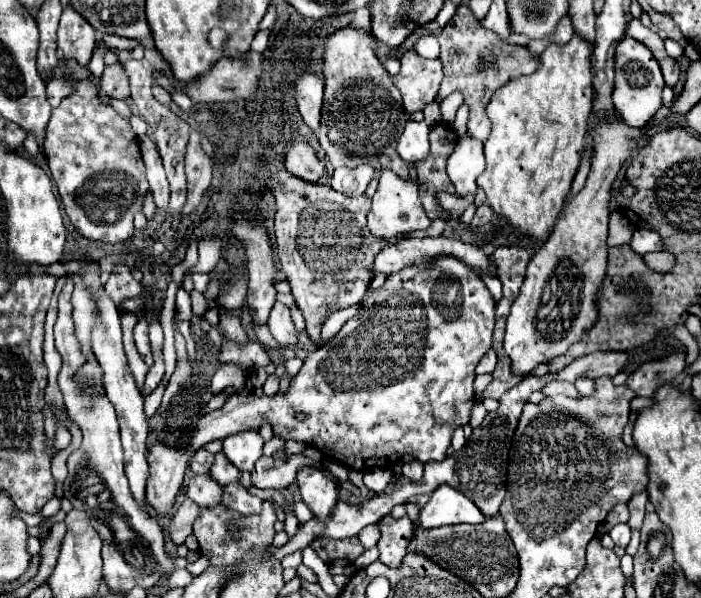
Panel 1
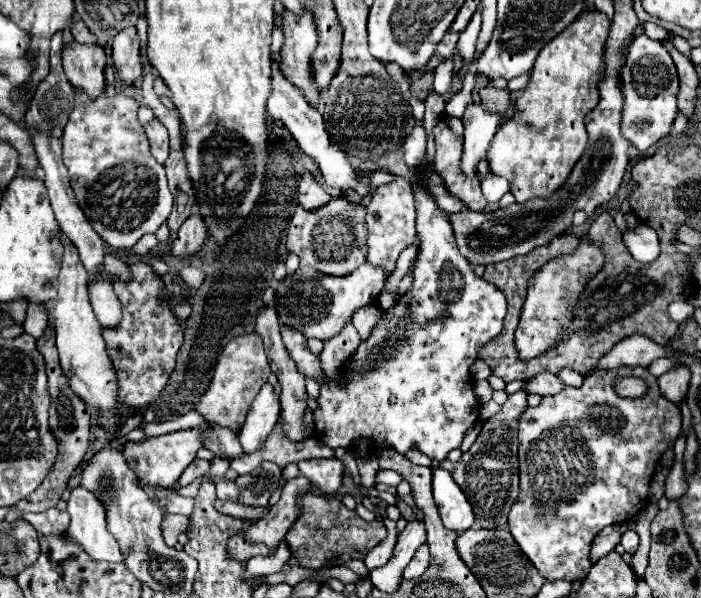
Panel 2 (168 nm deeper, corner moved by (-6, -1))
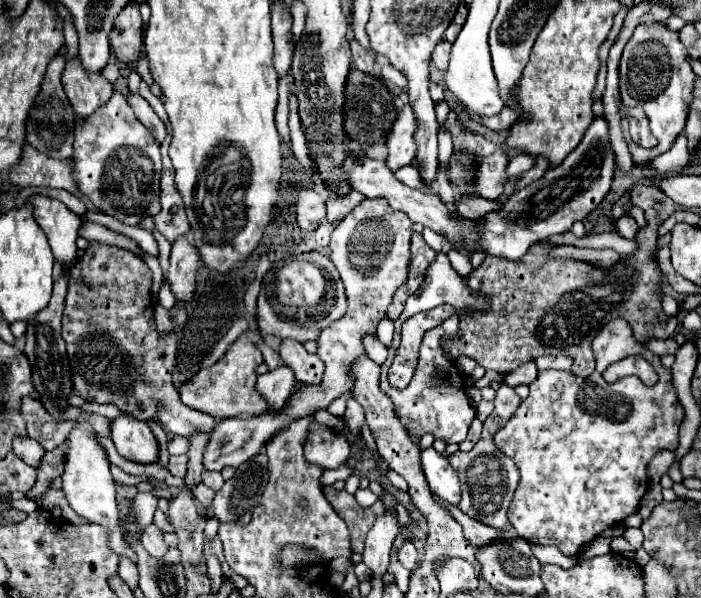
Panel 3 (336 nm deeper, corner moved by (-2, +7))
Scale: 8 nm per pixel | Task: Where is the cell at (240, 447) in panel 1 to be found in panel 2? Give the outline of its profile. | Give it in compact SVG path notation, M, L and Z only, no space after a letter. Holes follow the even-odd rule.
M266 382L250 406L244 428L238 432L244 452L256 452L262 448L266 436L272 432L280 418L280 410L280 398L274 394L272 384Z

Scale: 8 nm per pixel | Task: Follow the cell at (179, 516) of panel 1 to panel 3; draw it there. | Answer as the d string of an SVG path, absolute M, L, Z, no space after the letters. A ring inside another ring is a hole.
M154 522L150 526L146 526L146 530L142 534L142 544L156 558L162 558L164 552L168 550L168 546L164 542L164 530L160 530Z

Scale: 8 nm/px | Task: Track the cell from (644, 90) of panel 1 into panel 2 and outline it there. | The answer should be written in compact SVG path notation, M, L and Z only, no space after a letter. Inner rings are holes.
M640 34L632 40L626 66L622 68L622 136L638 148L640 154L646 154L658 140L670 134L672 122L678 114L676 96L680 90L676 66L662 42L650 40L646 34Z

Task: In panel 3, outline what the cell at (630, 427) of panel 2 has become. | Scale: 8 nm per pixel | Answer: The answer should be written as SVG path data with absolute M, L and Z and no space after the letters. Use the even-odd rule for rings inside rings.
M616 318L606 324L592 341L592 352L596 370L588 378L578 378L572 372L560 370L540 372L530 384L530 396L522 400L516 414L494 436L498 448L514 458L520 470L520 482L508 508L508 520L518 536L530 544L556 546L566 556L576 556L606 528L620 524L626 516L638 510L640 500L648 490L648 462L662 448L678 448L678 428L684 418L684 410L670 382L670 372L660 364L656 354L646 356L650 366L660 376L652 388L644 386L638 378L622 378L614 384L604 382L600 372L604 372L610 362L618 362L630 354L646 352L646 348L636 342L624 320Z

